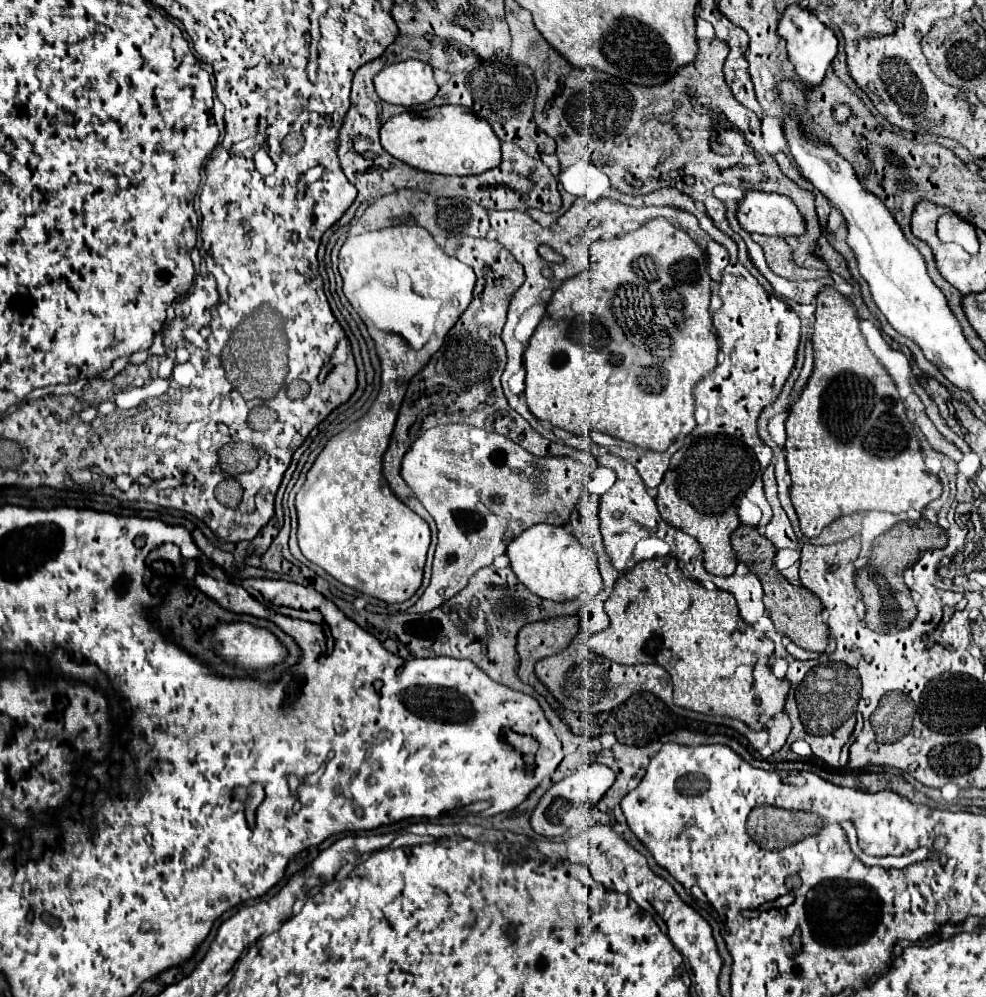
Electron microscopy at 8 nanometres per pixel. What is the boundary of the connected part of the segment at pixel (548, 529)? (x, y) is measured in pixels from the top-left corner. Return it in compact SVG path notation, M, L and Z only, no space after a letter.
M538 523L522 531L506 549L510 567L516 579L534 595L550 601L570 601L580 593L596 595L602 587L602 577L596 565L596 553L584 547L564 527Z

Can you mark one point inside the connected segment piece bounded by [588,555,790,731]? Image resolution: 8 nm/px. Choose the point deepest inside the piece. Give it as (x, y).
(718, 664)

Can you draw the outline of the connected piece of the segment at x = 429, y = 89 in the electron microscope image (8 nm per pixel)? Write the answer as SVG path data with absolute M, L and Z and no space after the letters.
M416 59L394 63L382 69L374 77L374 85L382 101L402 107L428 103L438 93L432 67Z

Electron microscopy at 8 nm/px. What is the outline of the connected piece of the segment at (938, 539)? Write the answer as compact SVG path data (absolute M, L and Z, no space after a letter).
M920 519L916 523L914 521L900 521L890 531L876 537L876 541L874 541L876 545L872 549L868 565L858 569L856 579L854 579L856 587L862 593L862 601L866 605L864 621L872 631L890 633L890 631L908 629L912 625L918 609L910 597L910 589L906 587L906 583L902 579L902 571L906 567L912 567L922 557L922 553L926 553L928 549L946 547L946 541L948 541L946 531L926 519Z

